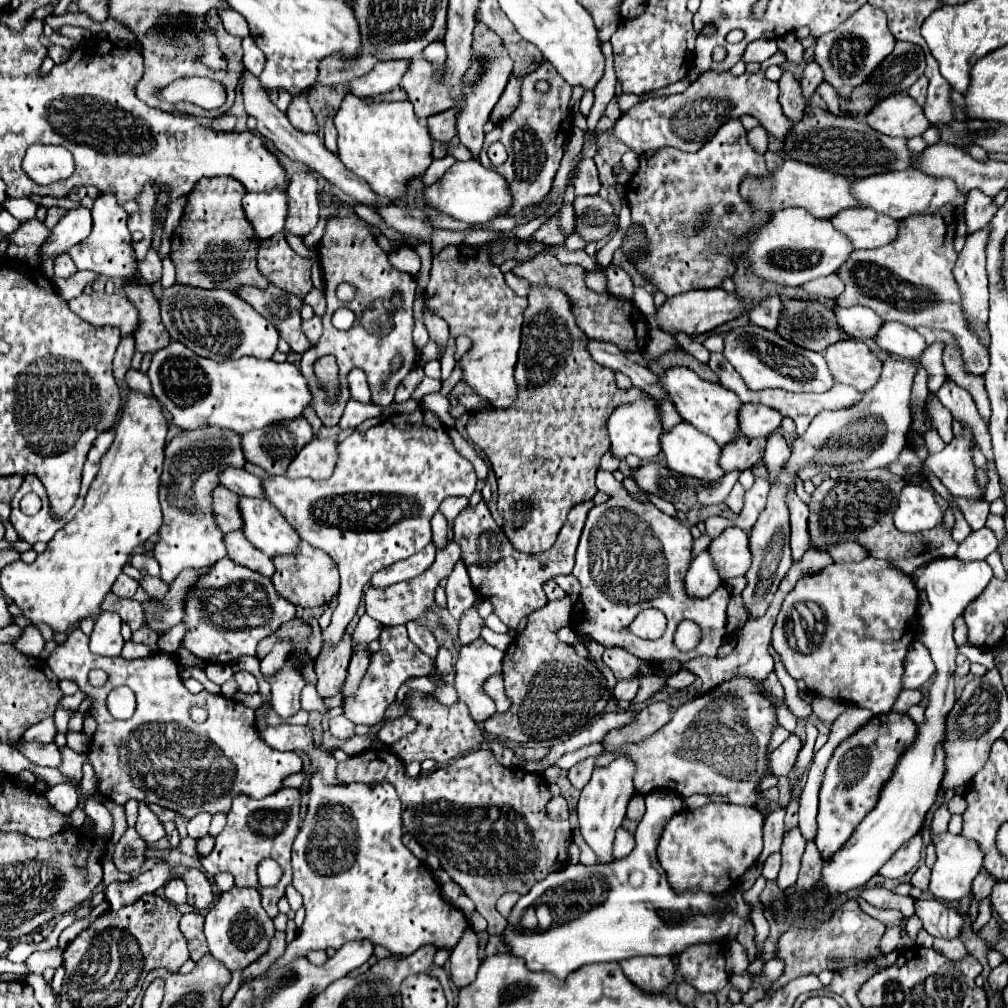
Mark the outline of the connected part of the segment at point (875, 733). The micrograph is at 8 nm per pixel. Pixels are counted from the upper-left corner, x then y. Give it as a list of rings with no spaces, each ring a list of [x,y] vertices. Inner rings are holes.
[[[887,712],[873,716],[855,734],[845,738],[833,752],[819,790],[819,812],[817,812],[817,850],[823,860],[831,860],[833,854],[851,838],[859,822],[873,810],[879,800],[883,784],[891,778],[893,768],[909,742],[917,734],[917,724],[899,712]]]

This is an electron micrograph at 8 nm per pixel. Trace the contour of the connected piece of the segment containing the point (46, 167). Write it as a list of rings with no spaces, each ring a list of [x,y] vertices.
[[[31,146],[23,158],[25,172],[37,184],[45,186],[65,180],[73,174],[73,156],[61,146]]]

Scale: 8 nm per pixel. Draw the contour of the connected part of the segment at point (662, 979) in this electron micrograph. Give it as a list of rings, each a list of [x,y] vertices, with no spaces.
[[[637,956],[623,960],[619,966],[633,984],[647,992],[663,992],[675,974],[671,956]]]

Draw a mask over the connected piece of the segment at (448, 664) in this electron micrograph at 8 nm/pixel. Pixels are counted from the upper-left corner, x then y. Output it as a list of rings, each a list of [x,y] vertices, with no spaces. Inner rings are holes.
[[[439,648],[439,654],[435,658],[435,666],[439,674],[451,674],[453,672],[453,658],[447,648]]]

